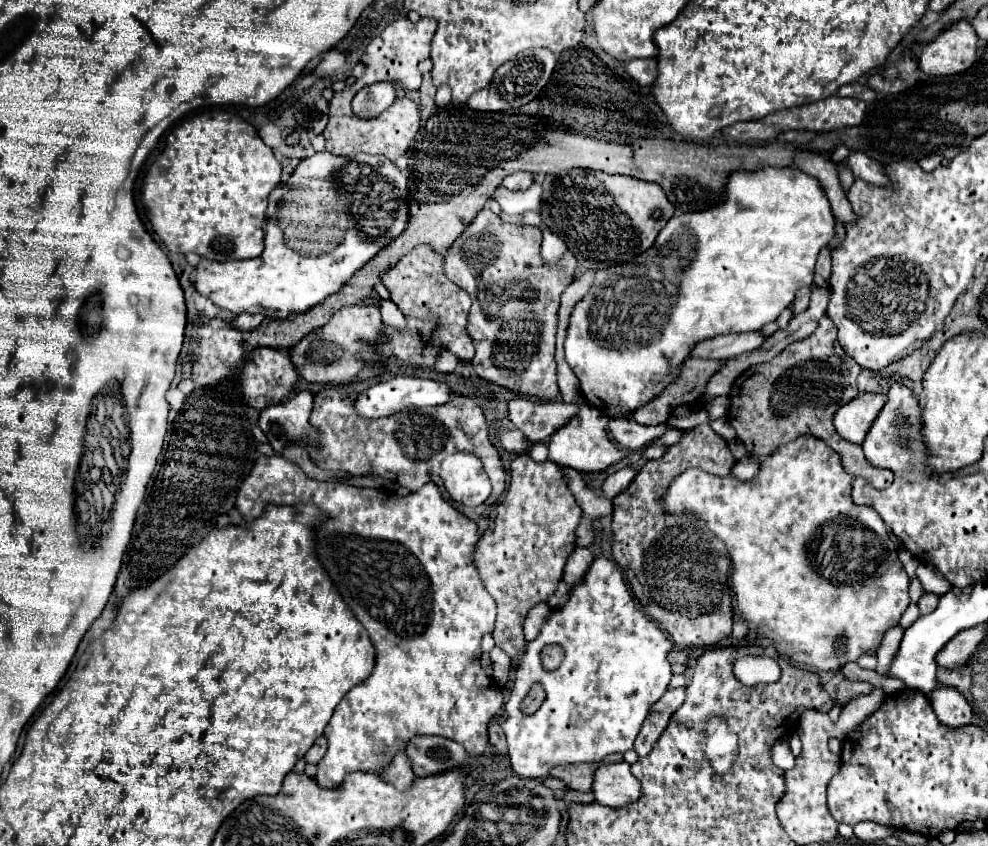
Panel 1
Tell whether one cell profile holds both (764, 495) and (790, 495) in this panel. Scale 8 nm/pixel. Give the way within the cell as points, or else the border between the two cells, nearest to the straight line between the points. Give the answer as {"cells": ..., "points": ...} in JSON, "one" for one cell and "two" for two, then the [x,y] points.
{"cells":"one","points":[[777,488]]}

